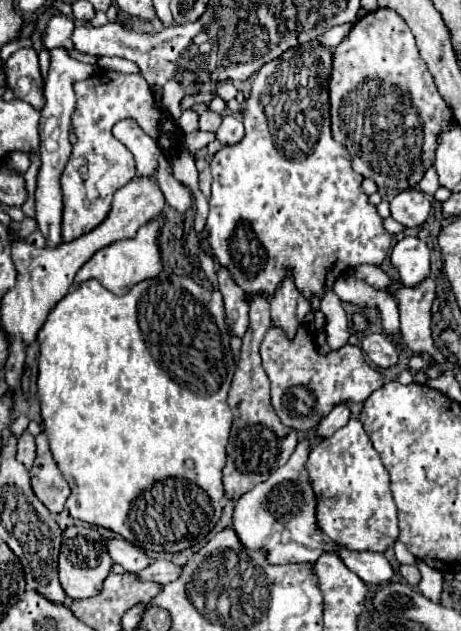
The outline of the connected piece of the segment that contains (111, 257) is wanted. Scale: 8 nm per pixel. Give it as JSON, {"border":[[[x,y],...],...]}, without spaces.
{"border":[[[155,217],[151,219],[147,225],[143,225],[135,239],[123,239],[119,243],[113,243],[111,247],[103,247],[99,249],[79,271],[79,275],[75,275],[75,285],[79,285],[81,281],[87,279],[97,279],[105,289],[109,289],[115,295],[127,295],[129,289],[133,285],[137,285],[139,281],[145,279],[153,279],[163,271],[163,263],[161,263],[161,249],[159,249],[159,235],[161,235],[161,227],[163,227],[163,217]]]}

